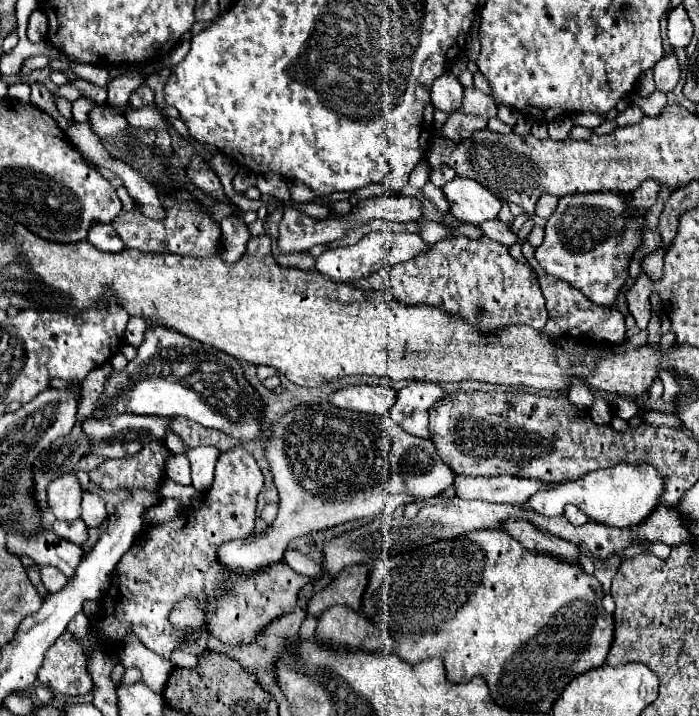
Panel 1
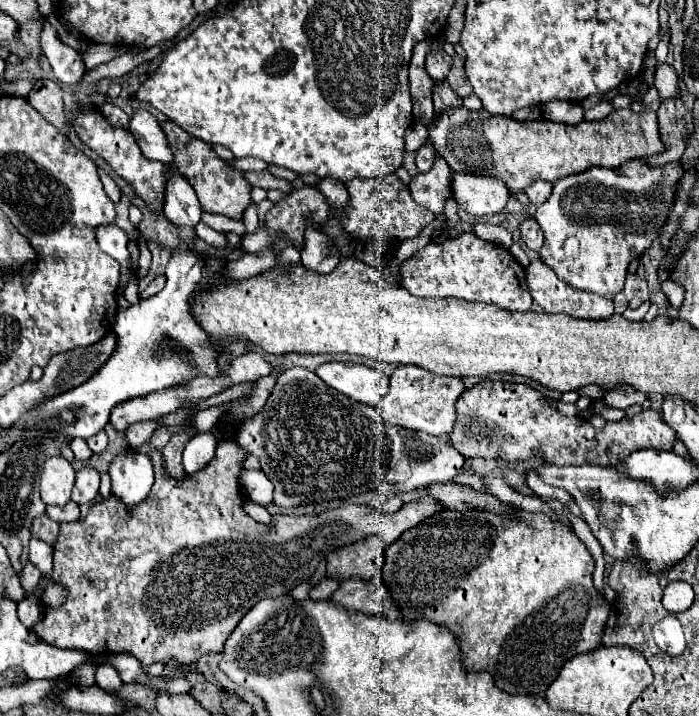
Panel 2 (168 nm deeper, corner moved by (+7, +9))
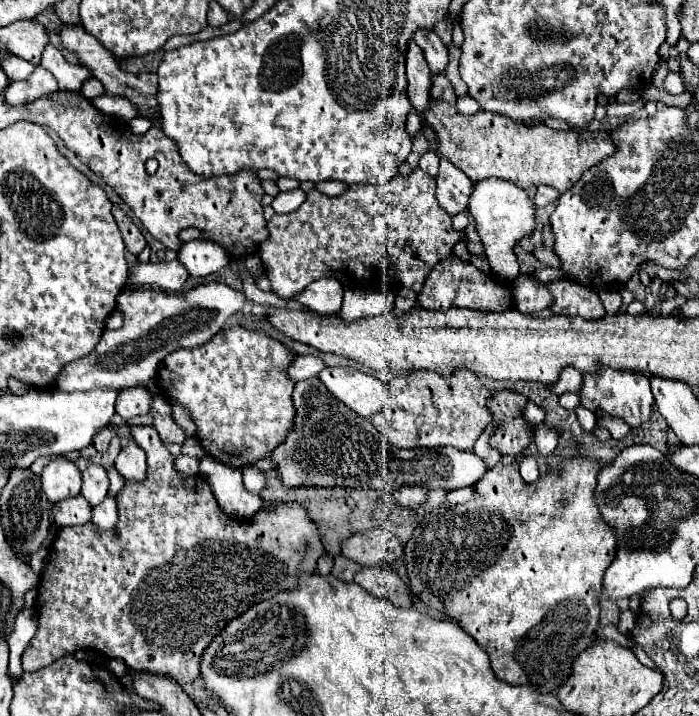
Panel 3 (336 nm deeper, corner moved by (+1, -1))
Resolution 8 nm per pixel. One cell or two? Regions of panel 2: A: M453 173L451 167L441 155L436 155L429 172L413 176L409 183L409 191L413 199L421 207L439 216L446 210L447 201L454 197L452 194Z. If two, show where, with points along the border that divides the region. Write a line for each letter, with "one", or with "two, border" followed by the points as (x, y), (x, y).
A: one

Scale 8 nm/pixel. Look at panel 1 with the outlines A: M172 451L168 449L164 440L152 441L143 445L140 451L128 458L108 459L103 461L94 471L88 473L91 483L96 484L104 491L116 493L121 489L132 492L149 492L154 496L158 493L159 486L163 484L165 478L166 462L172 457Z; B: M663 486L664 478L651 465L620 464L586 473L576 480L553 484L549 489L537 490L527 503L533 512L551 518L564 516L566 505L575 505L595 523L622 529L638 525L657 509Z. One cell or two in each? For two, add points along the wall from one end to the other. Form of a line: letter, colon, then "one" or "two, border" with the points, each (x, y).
A: one
B: one

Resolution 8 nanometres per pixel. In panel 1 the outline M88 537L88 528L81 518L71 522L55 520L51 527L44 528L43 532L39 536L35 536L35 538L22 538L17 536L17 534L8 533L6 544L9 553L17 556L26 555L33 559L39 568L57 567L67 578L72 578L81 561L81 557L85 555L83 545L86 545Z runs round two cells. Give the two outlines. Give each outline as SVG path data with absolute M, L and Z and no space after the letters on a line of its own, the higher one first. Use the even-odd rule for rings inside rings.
M81 518L71 522L55 520L51 528L58 538L70 541L72 544L79 545L79 547L83 547L88 541L88 528Z
M51 527L44 528L39 536L31 539L8 533L6 544L9 553L26 555L33 559L39 568L57 567L67 578L72 578L81 557L85 555L83 547L58 538Z

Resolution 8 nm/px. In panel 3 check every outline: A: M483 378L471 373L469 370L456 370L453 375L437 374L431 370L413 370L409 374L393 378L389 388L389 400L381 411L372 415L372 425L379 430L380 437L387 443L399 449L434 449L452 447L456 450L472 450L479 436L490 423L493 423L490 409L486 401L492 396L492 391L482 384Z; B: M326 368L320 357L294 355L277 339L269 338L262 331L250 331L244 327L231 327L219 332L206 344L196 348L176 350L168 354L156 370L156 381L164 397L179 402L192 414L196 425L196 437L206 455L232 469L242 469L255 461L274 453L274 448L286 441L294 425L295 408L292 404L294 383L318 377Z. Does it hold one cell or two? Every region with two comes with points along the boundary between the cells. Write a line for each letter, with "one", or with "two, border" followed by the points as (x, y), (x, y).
A: one
B: two, border (295, 356), (288, 362), (283, 371), (294, 382)

